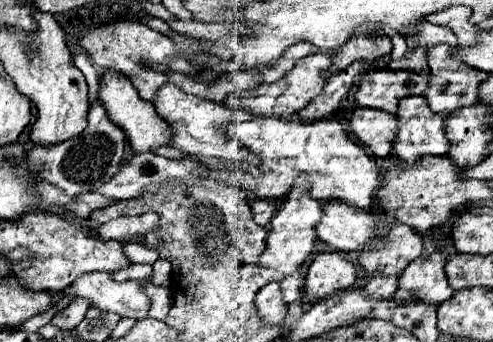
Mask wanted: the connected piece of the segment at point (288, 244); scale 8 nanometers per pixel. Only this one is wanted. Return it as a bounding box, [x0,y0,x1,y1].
[258,177,322,277]

